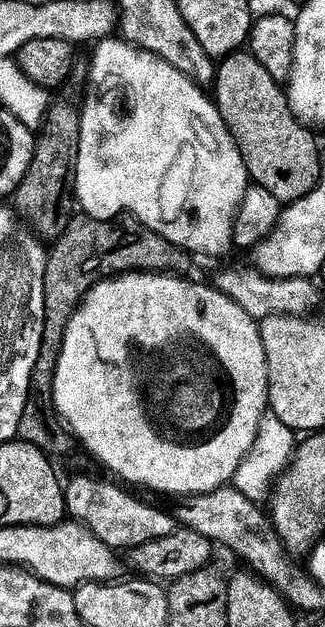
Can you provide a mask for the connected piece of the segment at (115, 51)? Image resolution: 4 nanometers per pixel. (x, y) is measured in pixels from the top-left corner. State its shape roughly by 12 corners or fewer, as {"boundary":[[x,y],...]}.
{"boundary":[[95,47],[74,198],[193,256],[250,179],[167,58]]}

